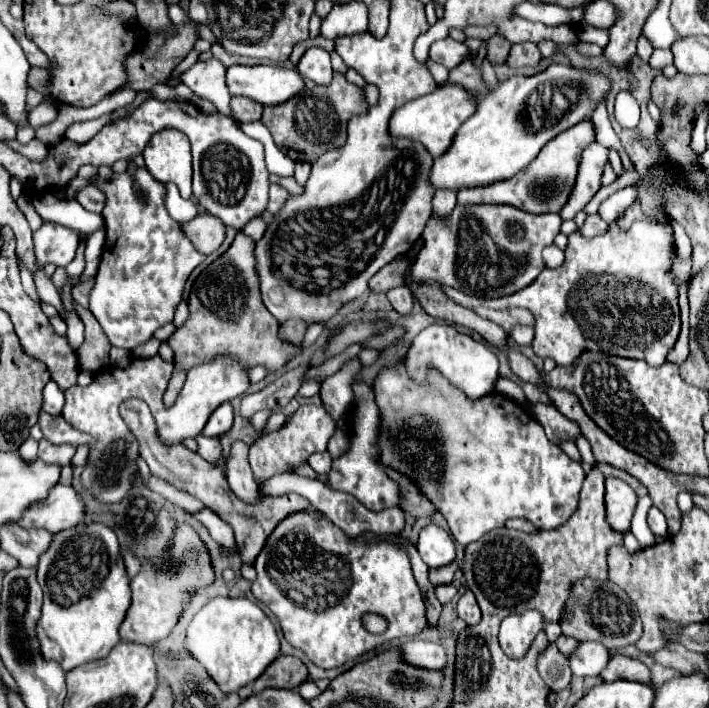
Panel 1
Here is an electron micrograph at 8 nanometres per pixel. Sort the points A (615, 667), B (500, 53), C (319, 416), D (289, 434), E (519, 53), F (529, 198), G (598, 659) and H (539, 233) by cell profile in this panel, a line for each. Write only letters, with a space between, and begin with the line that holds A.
A
B
C D
E
F
G
H

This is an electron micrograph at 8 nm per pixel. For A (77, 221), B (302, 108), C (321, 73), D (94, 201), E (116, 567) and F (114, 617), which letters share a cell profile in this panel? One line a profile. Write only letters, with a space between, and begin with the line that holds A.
A
B
C
D
E F

